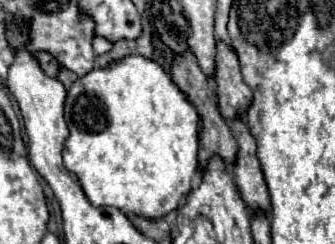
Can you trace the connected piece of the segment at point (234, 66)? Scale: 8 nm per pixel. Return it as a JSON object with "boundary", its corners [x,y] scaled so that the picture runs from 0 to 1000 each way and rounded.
{"boundary":[[[651,172],[651,295],[645,295],[645,393],[651,393],[651,443],[657,467],[675,492],[722,484],[752,418],[752,377],[722,328],[710,230],[669,189],[669,172]]]}

